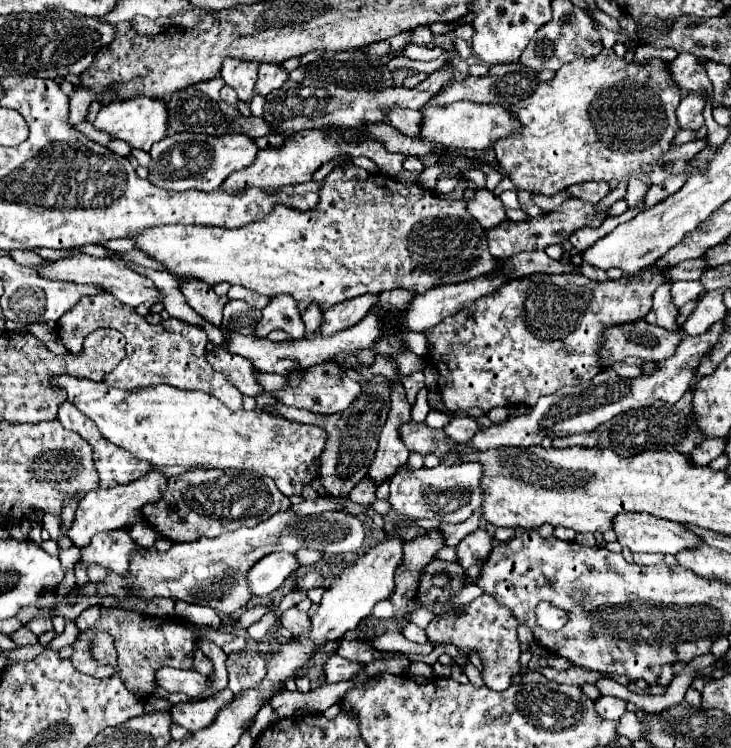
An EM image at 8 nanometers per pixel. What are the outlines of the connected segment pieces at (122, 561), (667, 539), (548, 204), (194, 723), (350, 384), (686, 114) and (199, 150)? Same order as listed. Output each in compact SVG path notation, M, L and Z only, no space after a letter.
M120 528L118 532L102 532L102 536L94 536L94 540L80 550L80 564L102 566L108 572L118 576L128 576L130 572L130 556L148 552L148 548L136 544L130 538L128 528Z
M634 512L634 514L618 514L614 518L614 528L612 528L618 536L618 542L622 546L628 546L632 552L658 552L658 554L678 554L690 548L700 548L704 544L704 540L700 536L696 536L694 532L686 530L684 524L678 522L670 522L670 520L662 520L662 518L654 518L646 512Z
M558 192L554 196L542 196L542 194L532 194L532 200L536 206L540 206L544 212L554 212L554 208L558 208L558 204L562 204L564 200L570 198L570 192Z
M226 688L218 696L202 702L172 704L170 714L174 724L180 724L186 730L196 732L196 730L208 728L214 722L214 716L218 716L218 708L222 708L222 704L230 704L230 700L234 700L234 694L230 688Z
M332 362L328 364L318 364L308 368L304 380L294 378L288 380L290 388L288 390L278 390L274 392L276 398L286 404L286 406L294 406L294 408L306 408L310 412L318 412L318 414L334 414L334 412L342 412L346 410L360 394L362 394L362 384L350 380L344 372L338 372L338 366L334 366Z
M688 92L676 110L680 128L700 130L700 126L704 124L704 116L702 116L704 106L706 106L706 94L704 92Z
M180 132L170 134L150 150L150 176L148 180L158 188L168 190L206 190L212 192L224 182L232 172L238 172L250 166L256 160L258 146L246 134L220 134L220 136L206 136L196 132Z

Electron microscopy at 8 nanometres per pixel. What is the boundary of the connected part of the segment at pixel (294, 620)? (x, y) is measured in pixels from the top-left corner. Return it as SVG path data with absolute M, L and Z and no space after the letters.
M290 608L280 616L280 624L292 634L302 634L306 632L306 628L310 628L310 616L306 612Z

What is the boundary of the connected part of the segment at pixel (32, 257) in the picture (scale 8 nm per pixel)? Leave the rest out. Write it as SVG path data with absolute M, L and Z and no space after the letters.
M13 250L10 252L10 256L19 264L27 267L46 266L50 264L50 261L42 259L30 250Z

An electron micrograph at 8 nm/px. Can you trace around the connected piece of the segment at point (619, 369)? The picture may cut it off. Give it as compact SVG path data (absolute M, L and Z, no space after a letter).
M616 362L612 365L612 368L619 376L622 376L623 378L634 378L640 376L642 373L641 367L626 364L624 362Z

